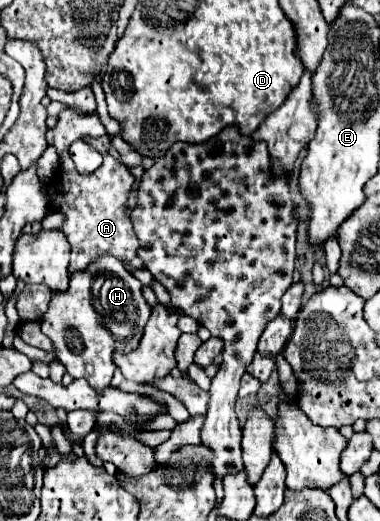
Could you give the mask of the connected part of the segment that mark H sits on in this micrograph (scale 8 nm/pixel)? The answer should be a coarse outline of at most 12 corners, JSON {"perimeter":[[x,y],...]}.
{"perimeter":[[112,255],[42,317],[72,379],[102,391],[152,307]]}

